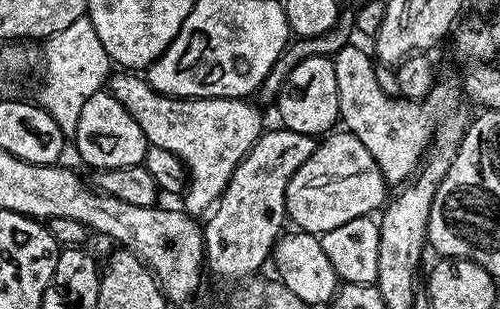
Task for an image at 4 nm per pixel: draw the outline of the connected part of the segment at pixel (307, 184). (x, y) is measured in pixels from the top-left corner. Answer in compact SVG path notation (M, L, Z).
M333 131L318 144L317 150L291 175L285 196L285 215L303 233L318 235L343 227L351 219L376 214L386 204L385 176L379 171L371 151L348 131Z

